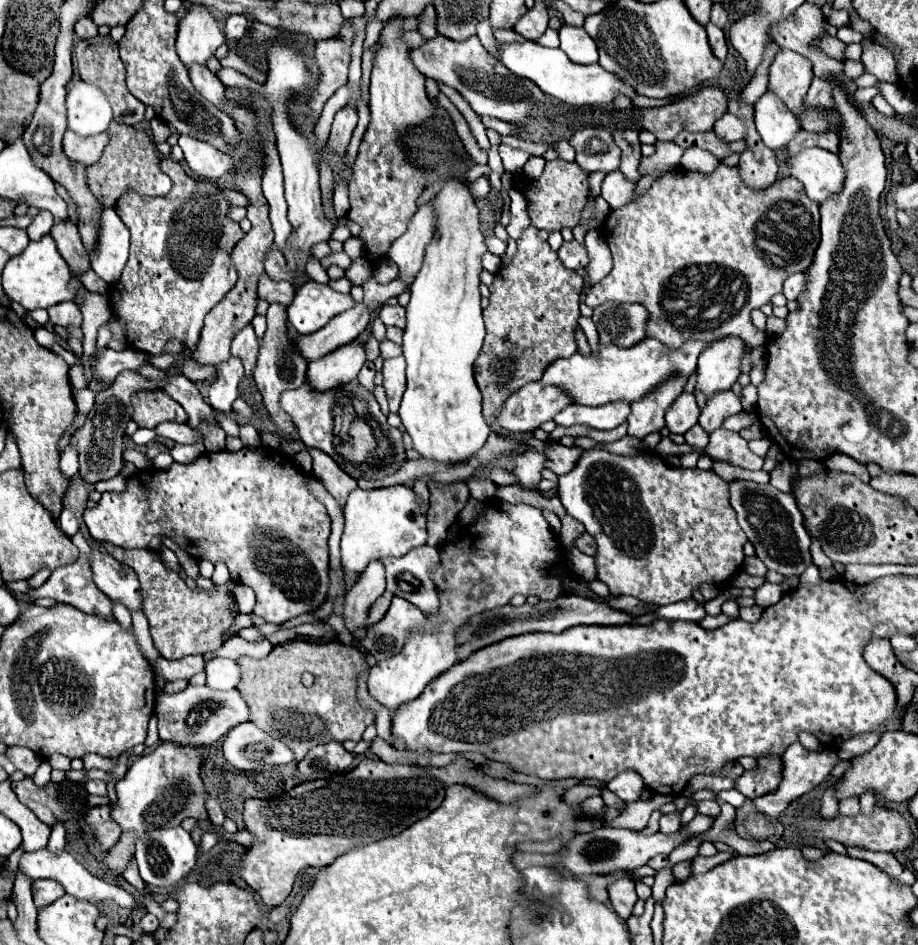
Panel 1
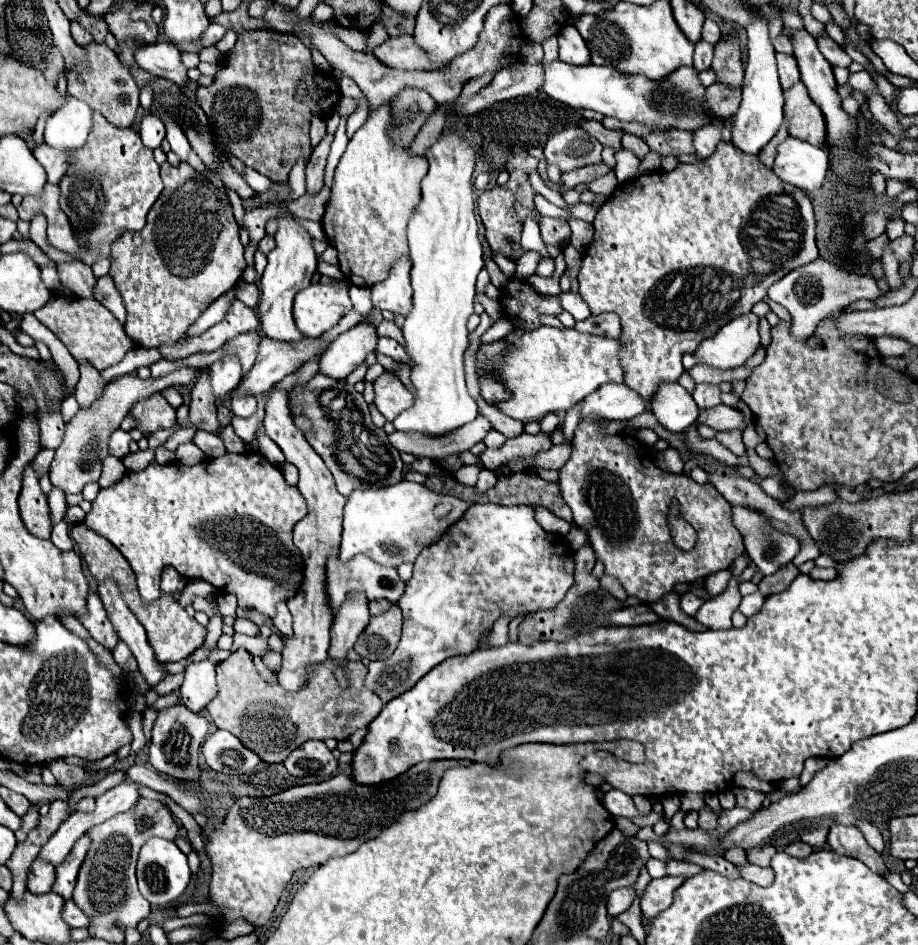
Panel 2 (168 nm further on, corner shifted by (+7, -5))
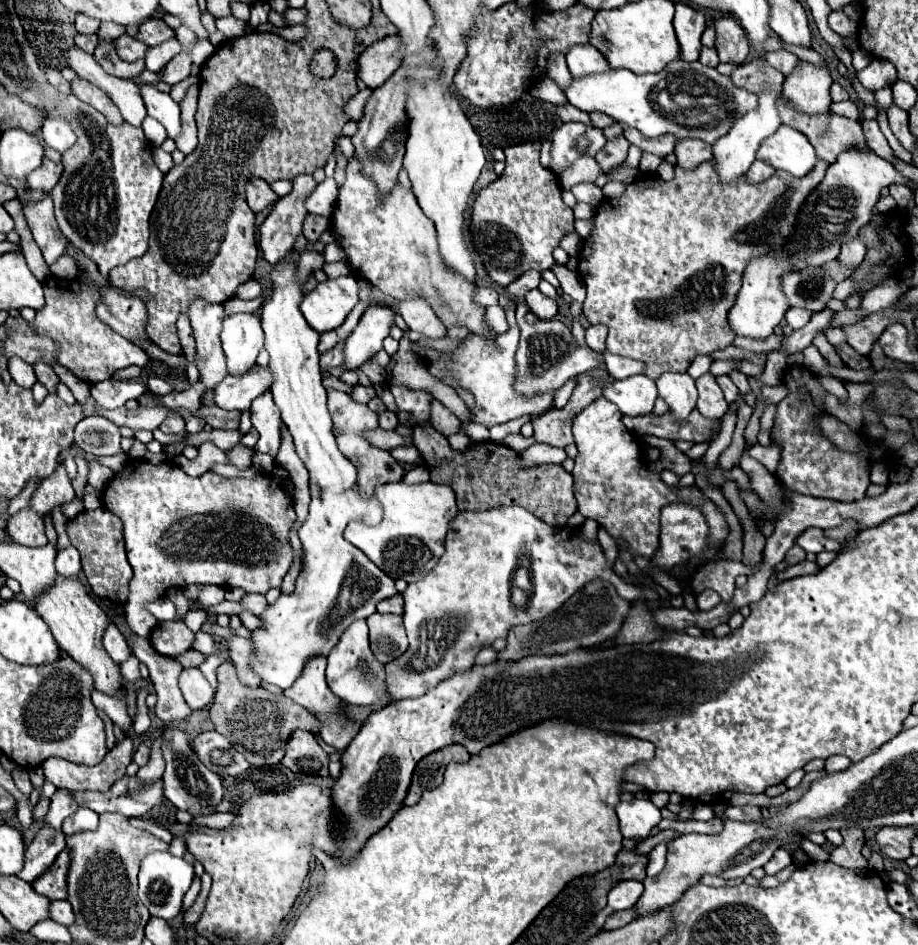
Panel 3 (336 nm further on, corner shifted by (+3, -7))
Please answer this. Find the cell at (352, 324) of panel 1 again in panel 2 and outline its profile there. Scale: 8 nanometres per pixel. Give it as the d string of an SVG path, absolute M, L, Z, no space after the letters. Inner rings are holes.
M263 338L259 344L259 354L253 364L253 368L245 374L233 396L257 396L261 392L267 392L273 384L277 384L281 378L287 376L287 368L301 368L309 358L313 358L317 352L325 350L321 338L305 338L297 344L285 344L285 342L273 342L269 338Z

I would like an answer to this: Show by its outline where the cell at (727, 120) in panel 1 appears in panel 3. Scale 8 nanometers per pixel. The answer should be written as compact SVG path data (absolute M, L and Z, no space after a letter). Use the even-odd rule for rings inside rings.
M685 138L685 140L677 142L675 154L677 154L677 164L681 168L695 168L697 164L713 158L713 148L711 148L711 144L699 140L699 138Z

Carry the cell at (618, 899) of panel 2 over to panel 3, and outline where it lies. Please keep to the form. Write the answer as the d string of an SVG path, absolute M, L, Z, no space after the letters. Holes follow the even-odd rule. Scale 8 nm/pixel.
M625 880L619 882L611 892L609 892L609 908L613 912L633 908L635 902L639 902L643 894L643 884L637 880Z

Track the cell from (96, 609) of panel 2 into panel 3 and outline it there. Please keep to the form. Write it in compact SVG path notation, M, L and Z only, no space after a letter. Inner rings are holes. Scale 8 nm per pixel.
M109 624L109 626L107 626L105 636L103 636L103 646L105 646L107 654L109 654L117 664L125 662L125 660L129 658L129 654L131 654L131 648L129 648L125 636L119 632L119 628L117 628L115 624Z

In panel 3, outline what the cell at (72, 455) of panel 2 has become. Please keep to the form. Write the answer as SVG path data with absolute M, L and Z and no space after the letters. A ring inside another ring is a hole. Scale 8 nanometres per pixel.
M61 464L49 478L45 478L37 492L31 498L31 506L39 512L45 514L49 510L53 510L59 504L67 504L75 500L75 490L71 486L71 478L67 476L65 464Z

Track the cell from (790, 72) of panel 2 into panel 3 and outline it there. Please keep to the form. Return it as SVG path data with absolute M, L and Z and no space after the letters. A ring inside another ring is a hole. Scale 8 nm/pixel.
M779 50L779 52L769 52L767 54L769 58L769 64L779 70L783 76L789 76L793 72L793 68L799 64L799 58L791 52L785 52L785 50Z

